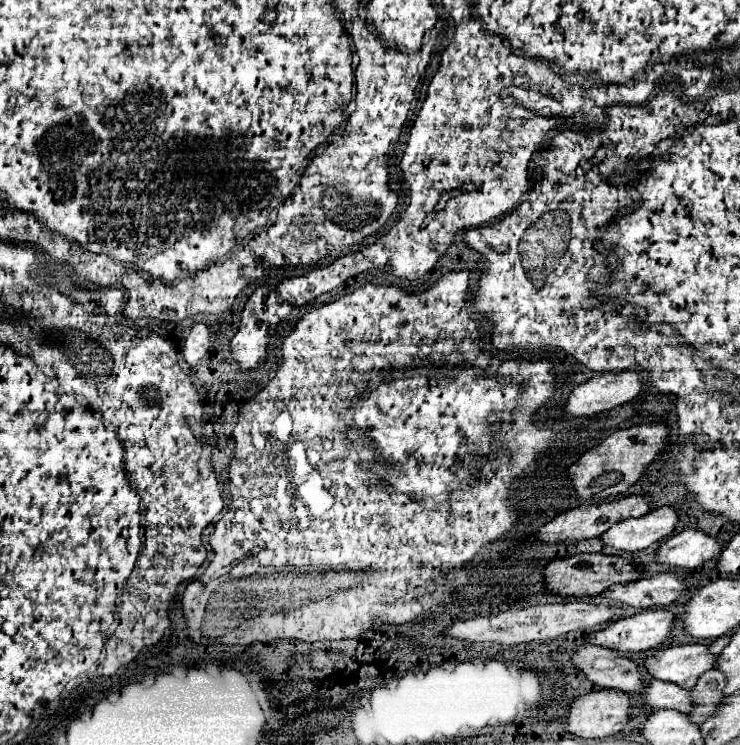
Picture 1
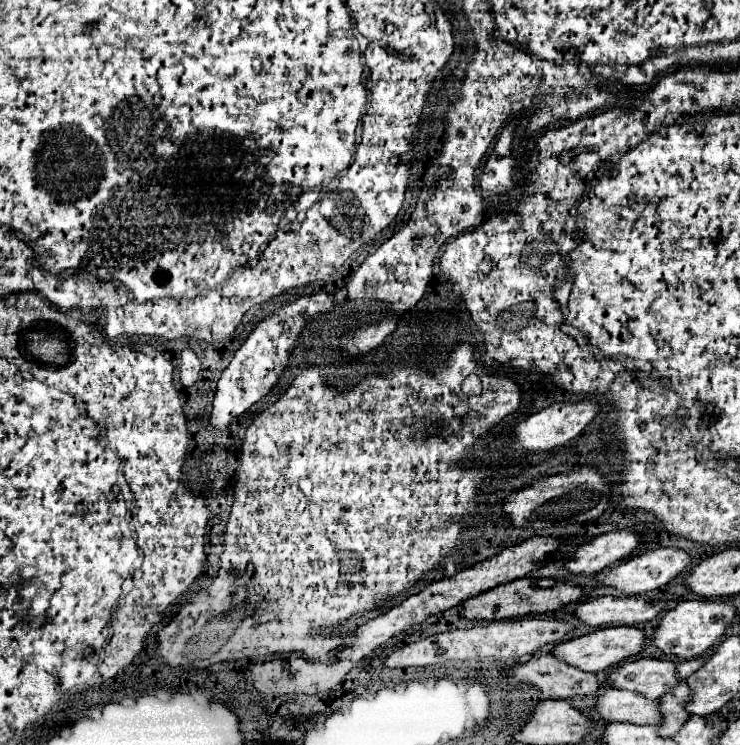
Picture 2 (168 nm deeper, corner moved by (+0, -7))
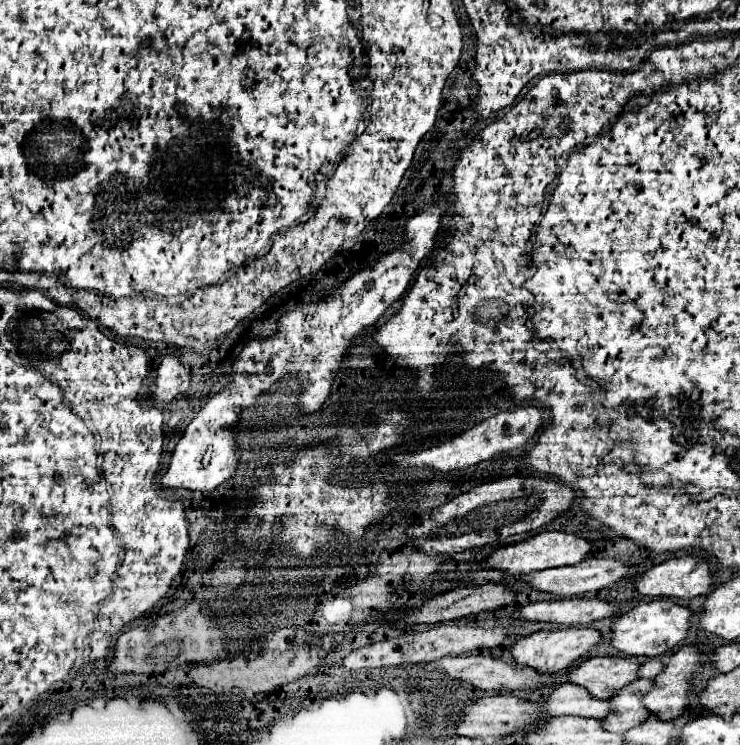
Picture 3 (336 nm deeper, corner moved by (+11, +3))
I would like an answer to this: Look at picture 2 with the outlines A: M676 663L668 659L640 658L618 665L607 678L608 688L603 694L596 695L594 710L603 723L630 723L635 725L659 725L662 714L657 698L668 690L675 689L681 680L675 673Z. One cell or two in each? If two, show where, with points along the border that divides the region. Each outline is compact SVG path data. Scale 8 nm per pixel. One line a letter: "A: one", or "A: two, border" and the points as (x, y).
A: two, border (608, 688), (628, 689), (655, 701)

